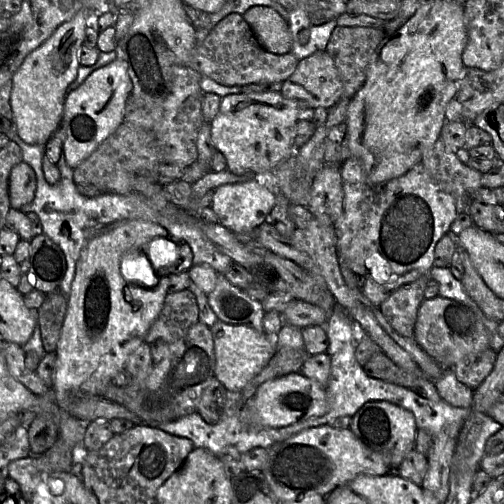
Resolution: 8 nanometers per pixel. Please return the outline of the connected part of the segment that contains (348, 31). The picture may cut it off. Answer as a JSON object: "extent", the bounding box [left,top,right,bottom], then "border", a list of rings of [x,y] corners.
{"extent":[326,26,387,99],"border":[[[337,26],[333,29],[326,51],[338,69],[343,84],[342,98],[352,99],[361,88],[372,55],[387,37],[384,30],[378,28]]]}

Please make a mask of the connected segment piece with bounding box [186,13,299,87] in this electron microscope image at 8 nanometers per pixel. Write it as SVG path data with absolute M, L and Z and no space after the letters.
M231 13L210 31L202 43L196 42L186 66L220 85L242 87L259 83L283 83L296 71L298 63L299 60L291 52L284 55L267 52L244 17Z

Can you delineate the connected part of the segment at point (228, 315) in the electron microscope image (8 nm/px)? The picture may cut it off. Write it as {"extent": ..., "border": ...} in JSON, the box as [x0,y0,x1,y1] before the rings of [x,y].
{"extent":[207,274,264,332],"border":[[[219,274],[215,288],[207,300],[217,318],[230,325],[245,325],[258,332],[264,332],[264,310],[261,302],[251,299],[247,293],[232,285],[224,275]]]}

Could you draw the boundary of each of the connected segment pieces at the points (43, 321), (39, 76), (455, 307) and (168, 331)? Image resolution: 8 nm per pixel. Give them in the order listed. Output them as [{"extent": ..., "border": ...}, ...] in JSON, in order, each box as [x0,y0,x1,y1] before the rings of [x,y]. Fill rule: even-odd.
[{"extent":[37,290,68,353],"border":[[[59,290],[47,294],[37,310],[37,320],[46,353],[56,352],[62,326],[67,313],[68,297]]]},{"extent":[11,9,90,145],"border":[[[86,9],[58,26],[53,34],[23,61],[12,78],[11,107],[19,137],[31,145],[46,145],[63,119],[67,87],[76,79],[80,67],[78,53],[85,29],[90,25]]]},{"extent":[413,295,492,370],"border":[[[439,295],[421,302],[413,338],[421,349],[442,368],[451,370],[466,356],[492,347],[487,328],[471,308]]]},{"extent":[145,289,199,343],"border":[[[189,289],[168,293],[161,312],[145,337],[145,343],[175,342],[182,338],[191,326],[199,322],[198,314],[196,298]]]}]

